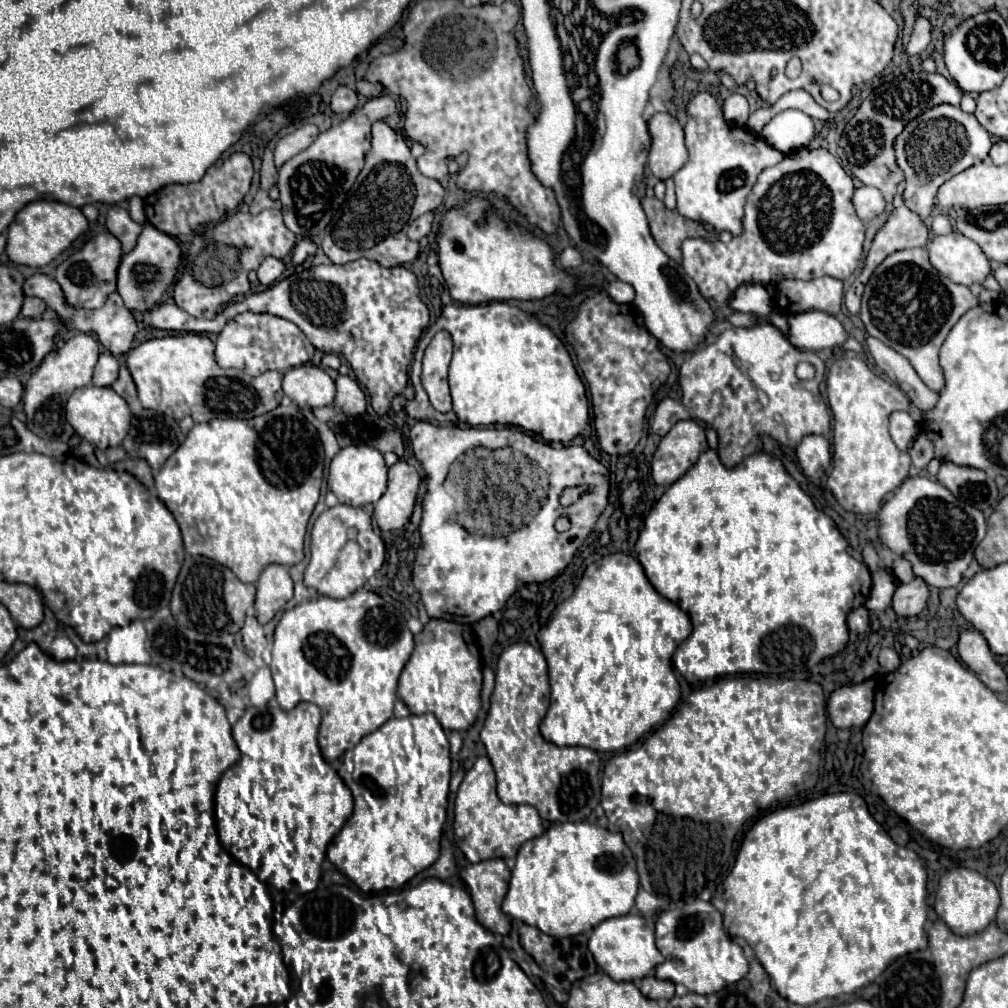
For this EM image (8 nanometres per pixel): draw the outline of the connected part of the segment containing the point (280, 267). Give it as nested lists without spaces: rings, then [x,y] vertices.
[[[273,256],[265,258],[265,260],[261,262],[261,266],[257,268],[257,278],[259,278],[259,282],[265,284],[265,286],[271,286],[271,284],[277,282],[283,274],[285,274],[285,262],[279,260],[279,258],[273,258]]]

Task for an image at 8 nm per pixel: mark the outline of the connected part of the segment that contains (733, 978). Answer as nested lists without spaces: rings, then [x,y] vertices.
[[[697,898],[661,912],[655,924],[655,938],[657,948],[665,956],[665,962],[655,968],[655,976],[683,984],[689,992],[713,994],[723,986],[741,980],[749,972],[749,962],[743,956],[741,946],[727,936],[721,914],[711,902]]]

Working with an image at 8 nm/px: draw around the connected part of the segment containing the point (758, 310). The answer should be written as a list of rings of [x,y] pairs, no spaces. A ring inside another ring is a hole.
[[[743,284],[733,292],[729,306],[737,312],[765,318],[773,314],[773,294],[765,284]]]

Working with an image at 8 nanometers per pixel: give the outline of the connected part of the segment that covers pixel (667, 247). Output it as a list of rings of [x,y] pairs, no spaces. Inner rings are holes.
[[[645,196],[641,204],[649,220],[651,236],[655,238],[657,246],[675,262],[681,262],[681,242],[685,238],[701,236],[701,238],[715,240],[699,222],[683,218],[677,210],[669,210],[667,206],[665,206],[665,220],[663,220],[663,202],[657,198]]]

